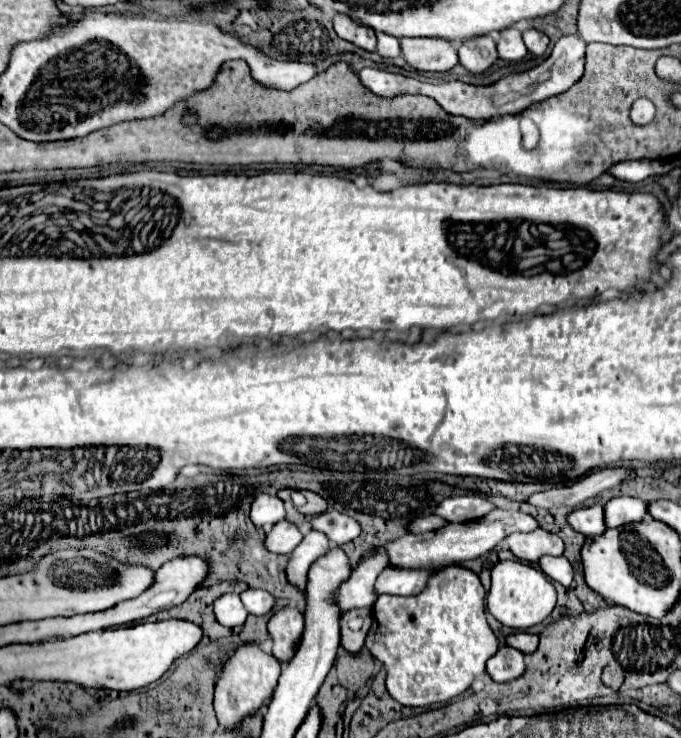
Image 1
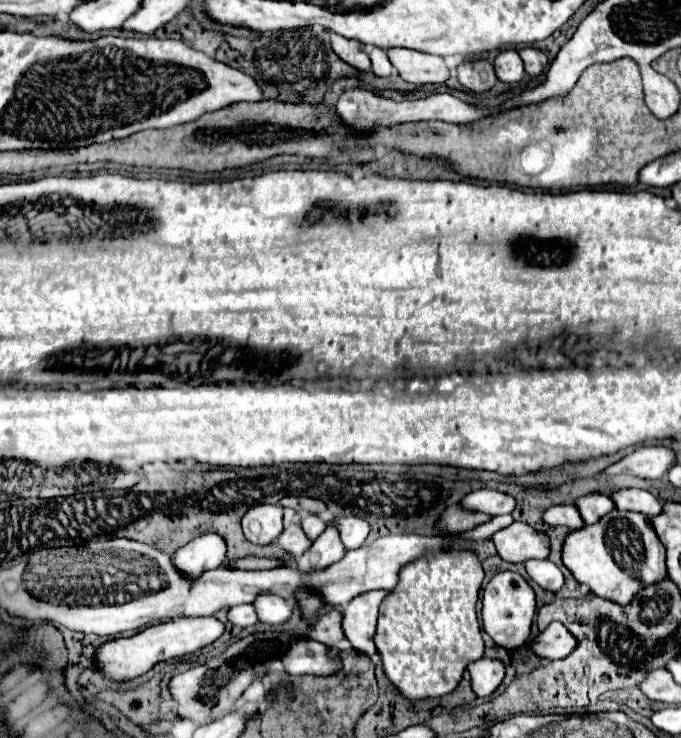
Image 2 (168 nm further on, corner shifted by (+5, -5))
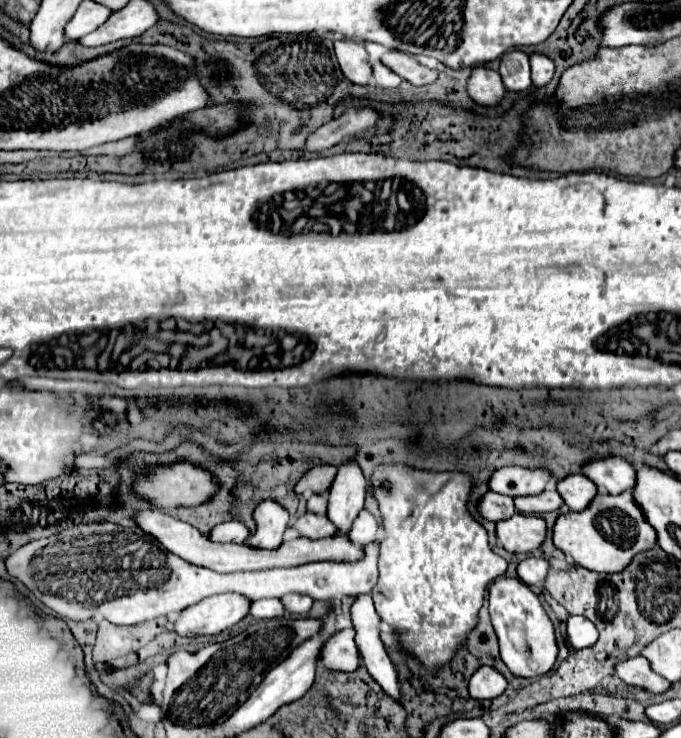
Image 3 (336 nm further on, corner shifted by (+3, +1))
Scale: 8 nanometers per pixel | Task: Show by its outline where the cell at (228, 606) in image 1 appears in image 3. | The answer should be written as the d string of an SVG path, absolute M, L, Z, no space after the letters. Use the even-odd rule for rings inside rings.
M259 599L259 601L253 601L251 605L251 615L255 619L271 619L271 617L281 617L285 613L287 609L281 603L281 599Z

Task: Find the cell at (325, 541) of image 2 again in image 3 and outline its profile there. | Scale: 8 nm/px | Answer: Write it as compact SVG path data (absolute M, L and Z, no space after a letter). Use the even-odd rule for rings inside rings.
M345 461L337 467L337 477L329 487L329 519L347 533L367 497L367 479L357 461Z

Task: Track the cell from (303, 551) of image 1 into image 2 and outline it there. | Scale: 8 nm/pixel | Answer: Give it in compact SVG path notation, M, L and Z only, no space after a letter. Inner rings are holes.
M315 515L303 517L303 519L301 519L301 527L303 527L305 535L307 535L311 541L315 541L315 539L325 531L325 523L323 523L319 517L315 517Z

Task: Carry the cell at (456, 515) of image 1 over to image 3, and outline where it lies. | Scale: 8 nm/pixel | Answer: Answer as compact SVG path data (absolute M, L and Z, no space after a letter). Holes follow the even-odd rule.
M503 467L493 473L489 487L495 493L503 495L535 495L547 487L547 483L553 479L553 473L549 469L541 467Z

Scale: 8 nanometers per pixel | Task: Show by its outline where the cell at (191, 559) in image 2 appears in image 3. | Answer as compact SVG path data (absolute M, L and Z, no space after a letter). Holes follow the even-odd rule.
M225 521L219 523L213 531L211 531L211 539L215 541L223 541L223 543L245 543L249 537L249 529L245 523L241 521Z

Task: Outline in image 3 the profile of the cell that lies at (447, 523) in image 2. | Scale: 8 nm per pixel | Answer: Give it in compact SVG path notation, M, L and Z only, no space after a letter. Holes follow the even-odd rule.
M485 493L485 497L479 503L479 509L483 513L483 517L487 521L501 521L501 519L509 519L515 513L515 505L513 505L513 497L509 495L499 495L499 493Z

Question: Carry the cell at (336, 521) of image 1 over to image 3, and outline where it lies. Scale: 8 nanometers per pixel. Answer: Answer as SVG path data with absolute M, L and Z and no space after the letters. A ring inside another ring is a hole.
M363 509L349 529L349 539L361 547L375 543L377 541L377 529L379 529L377 519L367 509Z

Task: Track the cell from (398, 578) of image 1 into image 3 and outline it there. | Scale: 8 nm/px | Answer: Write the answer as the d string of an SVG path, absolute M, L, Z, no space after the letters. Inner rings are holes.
M359 595L351 607L353 627L357 631L357 643L363 657L363 665L371 673L371 677L383 687L383 691L401 703L401 687L397 679L397 671L379 639L379 615L373 607L373 599L369 595Z

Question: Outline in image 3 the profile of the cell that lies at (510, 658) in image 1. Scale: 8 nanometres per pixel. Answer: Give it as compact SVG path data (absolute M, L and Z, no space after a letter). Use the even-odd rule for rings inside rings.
M479 667L479 671L469 681L469 693L473 699L495 699L507 689L505 677L493 667Z

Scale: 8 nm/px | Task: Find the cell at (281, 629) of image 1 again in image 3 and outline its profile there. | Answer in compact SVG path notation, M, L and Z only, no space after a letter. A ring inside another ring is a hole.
M353 627L337 631L327 639L327 647L323 647L323 665L333 671L355 671L361 665Z

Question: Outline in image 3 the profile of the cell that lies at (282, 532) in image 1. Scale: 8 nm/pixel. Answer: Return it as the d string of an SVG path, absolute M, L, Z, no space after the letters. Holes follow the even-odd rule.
M311 511L301 515L293 527L299 529L301 535L309 535L309 539L321 539L337 533L337 527L329 521L327 515L317 515Z

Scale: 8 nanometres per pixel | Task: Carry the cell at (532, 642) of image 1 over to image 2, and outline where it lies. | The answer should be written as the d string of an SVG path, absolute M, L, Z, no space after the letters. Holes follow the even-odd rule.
M553 621L543 633L539 633L529 649L539 657L539 659L561 659L567 657L575 647L575 637L565 629L563 623Z

